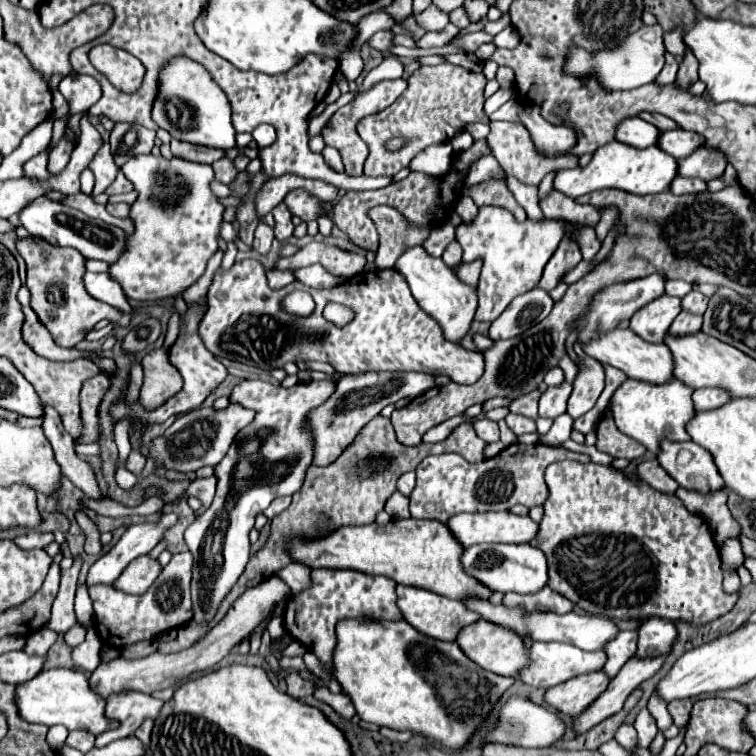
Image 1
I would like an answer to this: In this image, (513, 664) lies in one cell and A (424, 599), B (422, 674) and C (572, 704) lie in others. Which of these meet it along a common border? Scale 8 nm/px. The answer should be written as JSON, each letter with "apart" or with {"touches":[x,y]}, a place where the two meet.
{"A":{"touches":[464,627]},"B":{"touches":[479,665]},"C":"apart"}

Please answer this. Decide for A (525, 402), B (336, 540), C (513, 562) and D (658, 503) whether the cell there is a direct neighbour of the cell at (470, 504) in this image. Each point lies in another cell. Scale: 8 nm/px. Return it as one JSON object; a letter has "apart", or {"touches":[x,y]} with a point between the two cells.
{"A":"apart","B":{"touches":[429,518]},"C":"apart","D":{"touches":[552,463]}}

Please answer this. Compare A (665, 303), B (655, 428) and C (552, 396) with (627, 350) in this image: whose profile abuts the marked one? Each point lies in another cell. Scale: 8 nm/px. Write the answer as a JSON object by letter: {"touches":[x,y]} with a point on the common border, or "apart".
{"A":{"touches":[645,339]},"B":{"touches":[651,382]},"C":"apart"}

